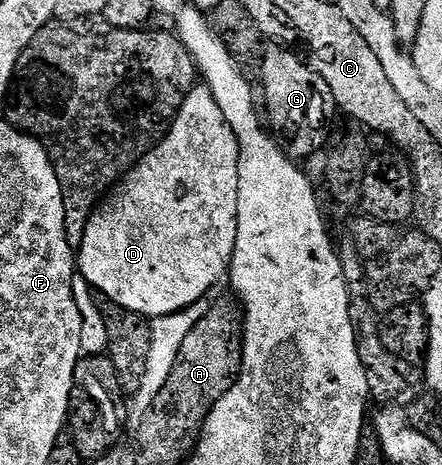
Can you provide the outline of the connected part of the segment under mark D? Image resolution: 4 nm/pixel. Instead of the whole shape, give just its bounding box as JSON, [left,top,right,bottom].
[76,85,242,320]

